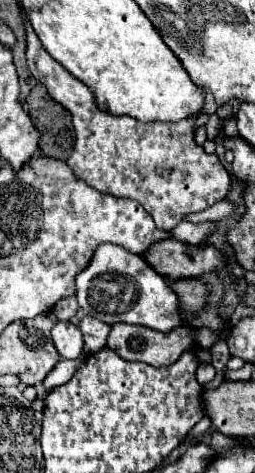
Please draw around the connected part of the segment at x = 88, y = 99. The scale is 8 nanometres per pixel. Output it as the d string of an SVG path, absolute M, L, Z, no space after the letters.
M26 19L24 23L28 31L26 59L30 73L46 85L54 101L72 113L76 145L74 157L66 163L78 179L102 193L138 201L152 215L156 227L164 231L174 229L186 215L200 213L230 195L232 175L224 169L216 153L208 155L194 139L196 115L176 123L140 123L130 115L102 111L92 91L60 67L60 63L52 59L36 39L36 33Z

